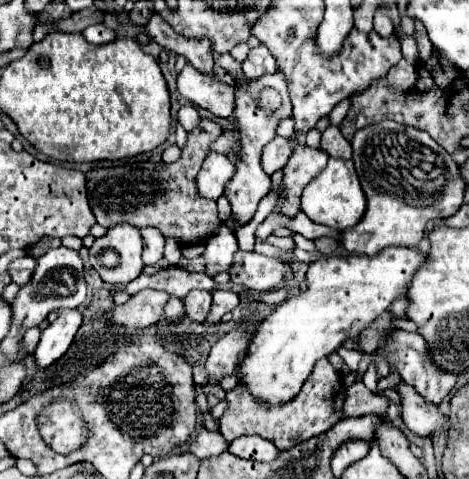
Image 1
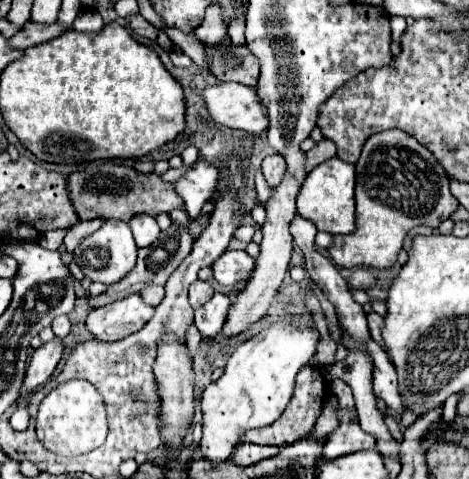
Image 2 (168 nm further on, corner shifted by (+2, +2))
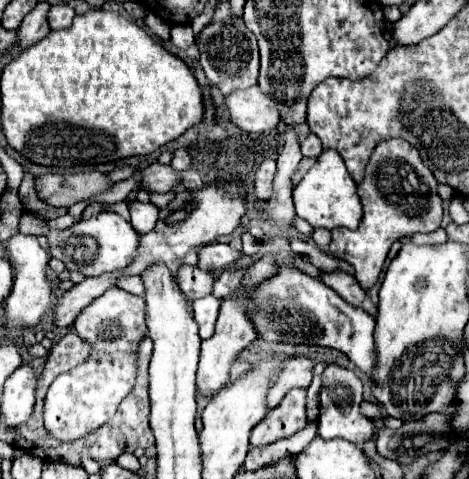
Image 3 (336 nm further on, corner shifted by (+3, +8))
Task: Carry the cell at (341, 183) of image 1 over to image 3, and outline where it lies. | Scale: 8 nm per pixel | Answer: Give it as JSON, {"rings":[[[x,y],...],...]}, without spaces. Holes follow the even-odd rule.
{"rings":[[[324,150],[316,164],[304,174],[300,184],[294,188],[294,206],[296,214],[306,220],[312,228],[326,228],[334,230],[338,226],[356,230],[362,220],[362,204],[356,194],[356,182],[352,176],[348,176],[348,170],[344,168],[344,160],[336,150]]]}

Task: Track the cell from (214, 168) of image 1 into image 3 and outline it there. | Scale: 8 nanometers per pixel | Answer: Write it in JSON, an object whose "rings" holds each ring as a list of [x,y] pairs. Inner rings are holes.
{"rings":[[[154,162],[144,170],[142,184],[150,186],[154,192],[164,194],[164,192],[170,192],[174,186],[180,186],[182,178],[180,178],[180,172],[176,172],[170,164],[162,166],[162,164]]]}

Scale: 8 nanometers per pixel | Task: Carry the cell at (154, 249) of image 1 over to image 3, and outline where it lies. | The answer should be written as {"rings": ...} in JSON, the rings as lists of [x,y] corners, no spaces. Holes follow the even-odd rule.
{"rings":[[[132,202],[130,204],[130,224],[138,234],[146,234],[154,228],[158,220],[158,208],[154,204],[142,204],[142,202]]]}

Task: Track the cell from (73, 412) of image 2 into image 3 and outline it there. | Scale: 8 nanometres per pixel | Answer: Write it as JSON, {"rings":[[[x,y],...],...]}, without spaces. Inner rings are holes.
{"rings":[[[112,288],[82,310],[74,320],[74,330],[92,344],[94,354],[86,364],[60,374],[48,388],[44,400],[44,428],[60,442],[74,442],[96,432],[114,416],[118,404],[130,394],[136,378],[136,362],[132,356],[138,342],[148,332],[144,298]]]}

